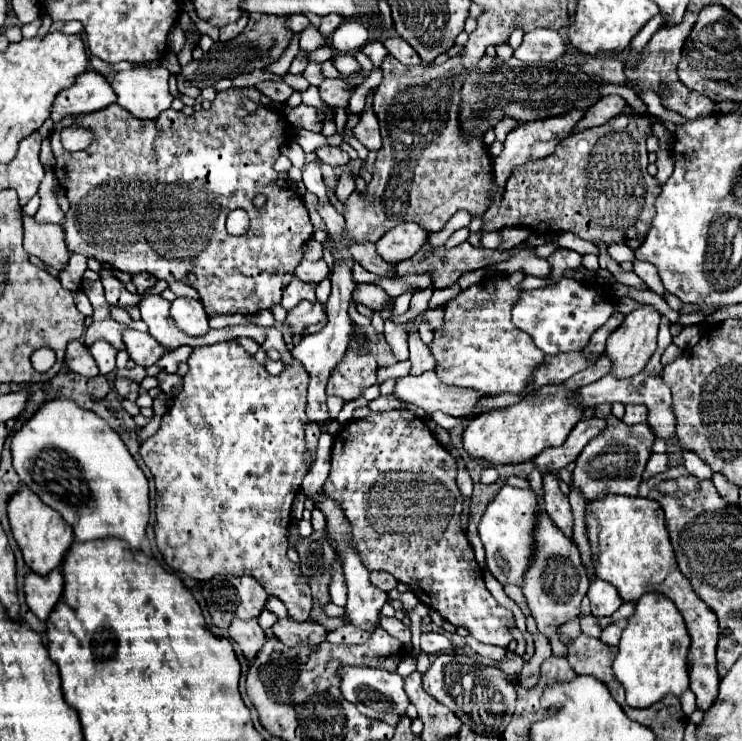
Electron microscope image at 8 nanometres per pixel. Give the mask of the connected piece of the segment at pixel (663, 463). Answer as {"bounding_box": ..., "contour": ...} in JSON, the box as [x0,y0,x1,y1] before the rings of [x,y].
{"bounding_box":[644,453,668,479],"contour":[[[652,453],[650,459],[648,459],[648,465],[644,469],[644,479],[656,475],[656,473],[662,473],[668,469],[668,455],[666,453]]]}

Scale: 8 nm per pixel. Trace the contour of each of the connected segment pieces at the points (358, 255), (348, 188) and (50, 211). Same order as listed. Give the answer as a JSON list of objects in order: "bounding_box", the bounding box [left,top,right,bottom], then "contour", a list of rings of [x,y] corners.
[{"bounding_box":[348,243,392,277],"contour":[[[354,243],[348,251],[352,253],[356,263],[360,263],[366,271],[376,273],[378,277],[388,277],[388,273],[392,271],[392,267],[376,253],[376,247],[372,243]]]},{"bounding_box":[336,159,362,201],"contour":[[[350,159],[346,165],[342,165],[342,175],[340,175],[340,183],[336,189],[336,197],[340,201],[346,201],[350,197],[350,193],[356,189],[354,185],[354,169],[362,169],[362,159]]]},{"bounding_box":[34,171,64,223],"contour":[[[52,171],[46,173],[44,181],[40,183],[40,189],[38,189],[38,195],[40,195],[40,209],[38,213],[34,215],[34,219],[38,223],[62,223],[64,219],[64,213],[62,209],[58,207],[56,203],[56,197],[52,195],[50,189],[54,189],[58,183],[56,183],[56,177]]]}]

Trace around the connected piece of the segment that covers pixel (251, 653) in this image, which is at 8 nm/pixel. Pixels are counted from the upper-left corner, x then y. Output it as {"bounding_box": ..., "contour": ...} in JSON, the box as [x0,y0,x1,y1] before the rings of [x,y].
{"bounding_box":[228,617,264,659],"contour":[[[258,617],[254,619],[234,619],[228,625],[228,635],[240,645],[242,653],[246,655],[246,659],[254,659],[256,651],[260,651],[260,647],[264,645],[264,631],[258,623]]]}

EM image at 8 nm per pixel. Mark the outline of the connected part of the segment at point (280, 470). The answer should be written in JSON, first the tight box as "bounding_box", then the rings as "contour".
{"bounding_box":[140,341,312,621],"contour":[[[226,341],[206,347],[196,347],[194,353],[188,359],[190,371],[182,377],[182,391],[172,399],[172,405],[162,417],[160,429],[146,439],[140,445],[140,455],[148,469],[152,471],[156,479],[156,545],[166,559],[166,563],[174,571],[184,571],[188,577],[198,581],[208,581],[216,575],[252,575],[256,581],[262,583],[268,595],[276,595],[288,609],[288,615],[296,621],[304,621],[310,617],[312,611],[312,595],[308,589],[306,579],[302,577],[298,565],[294,565],[286,551],[288,551],[288,527],[290,527],[290,509],[294,503],[294,497],[300,489],[300,483],[306,475],[304,463],[302,463],[302,451],[304,451],[304,425],[308,421],[304,409],[306,409],[306,387],[308,387],[308,375],[304,375],[304,369],[300,363],[292,361],[292,369],[284,369],[280,375],[270,375],[264,365],[256,363],[252,355],[248,355],[238,343]]]}

